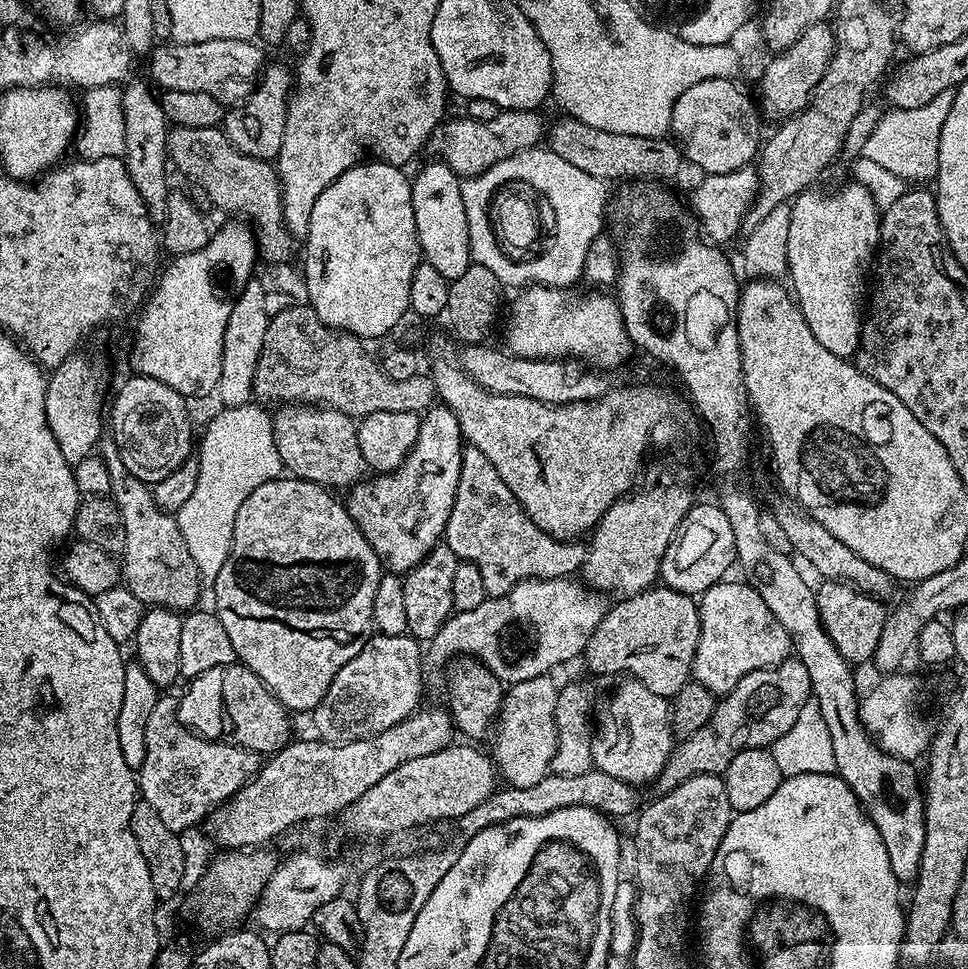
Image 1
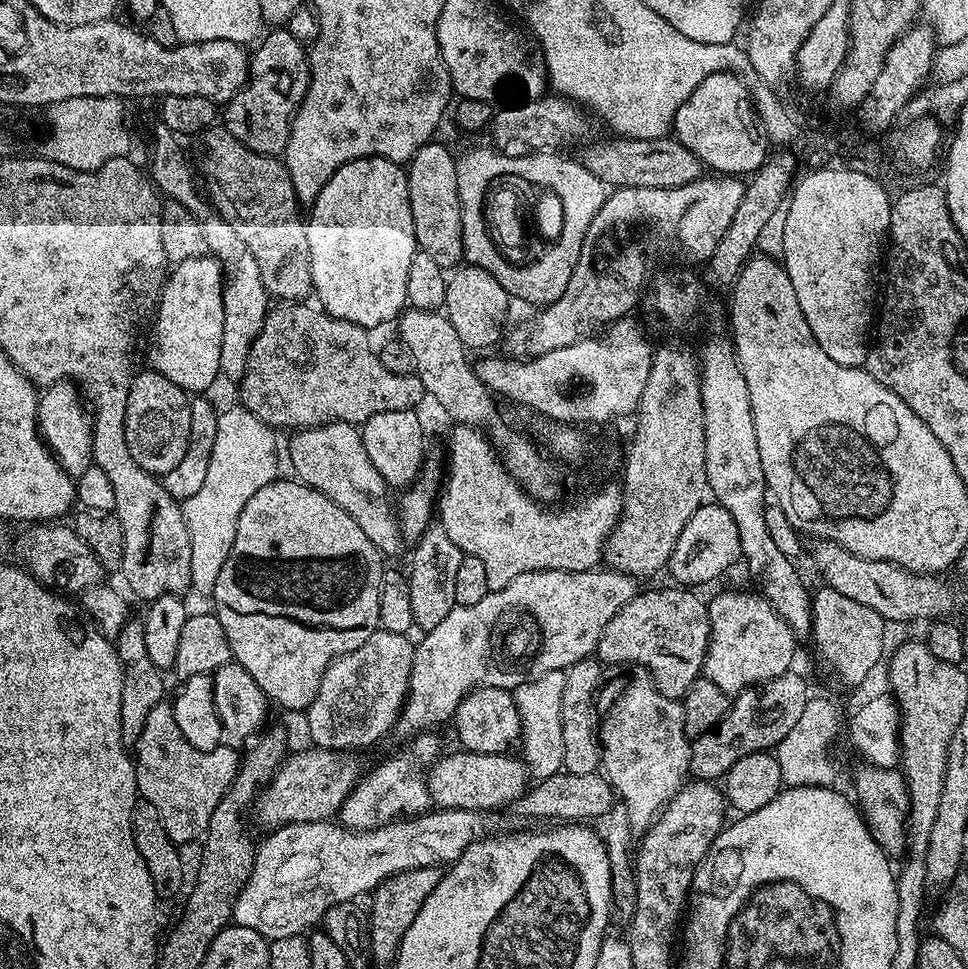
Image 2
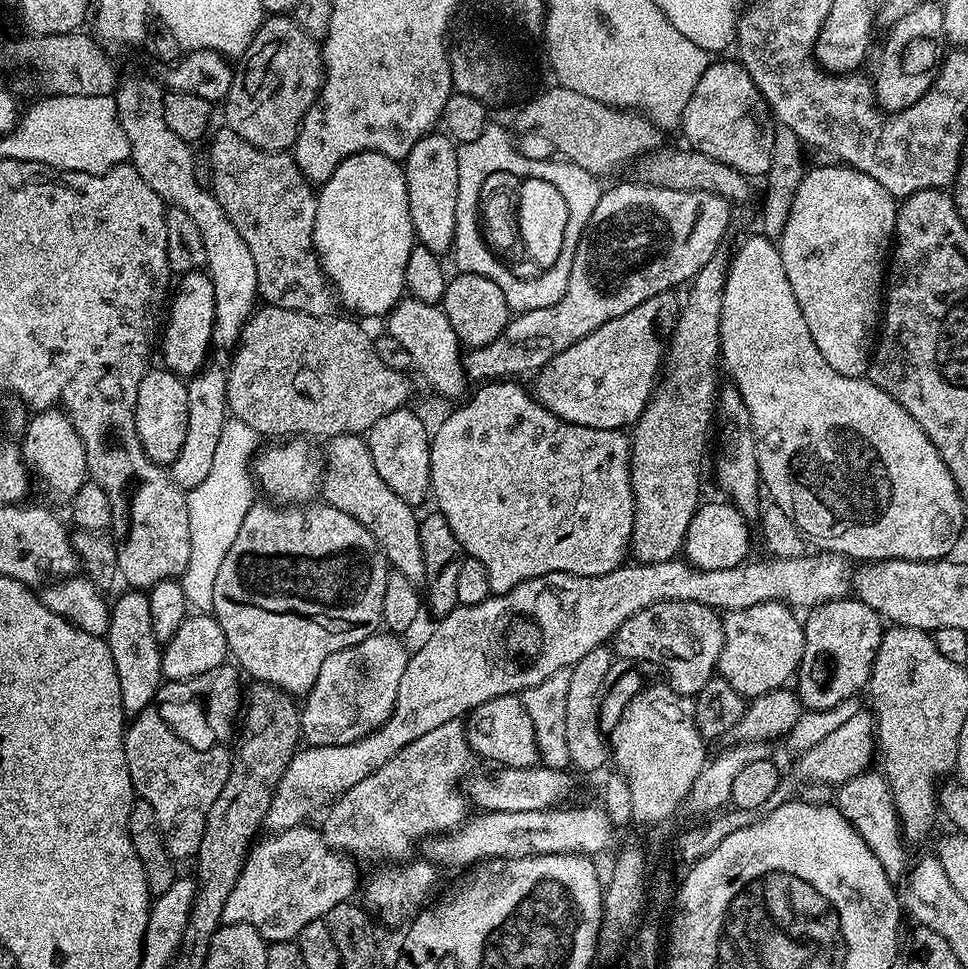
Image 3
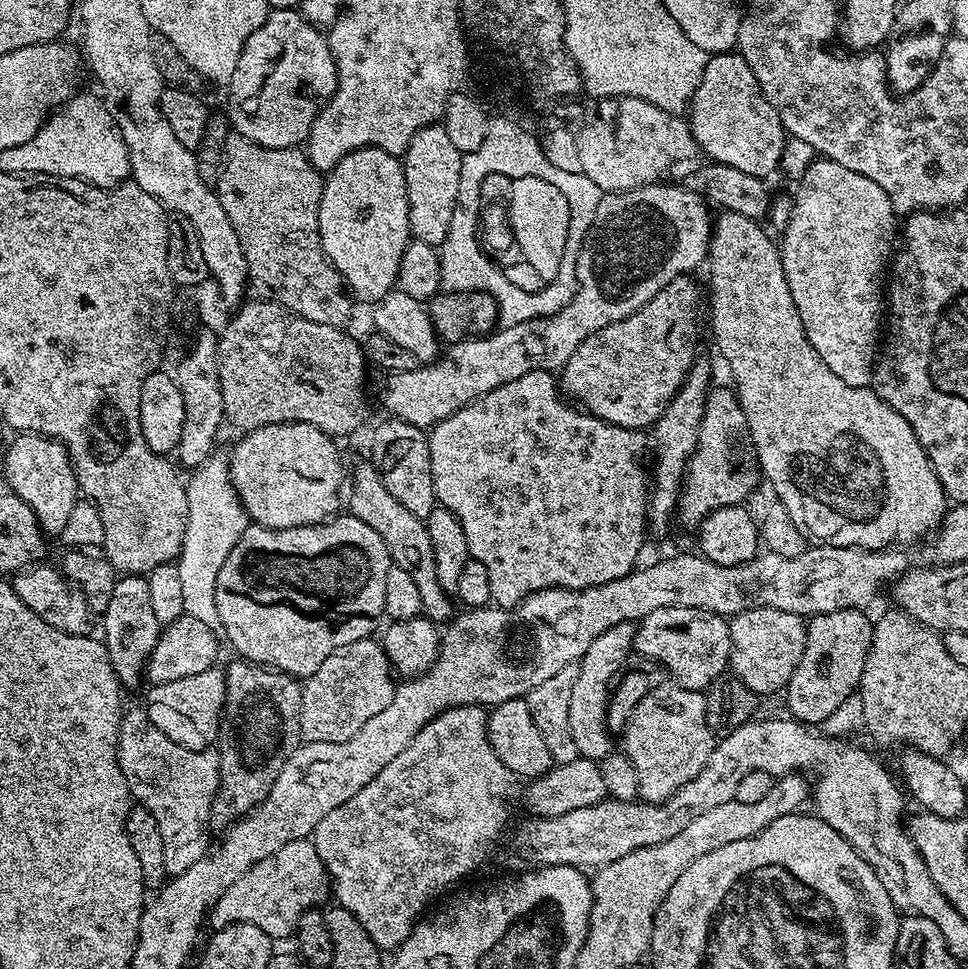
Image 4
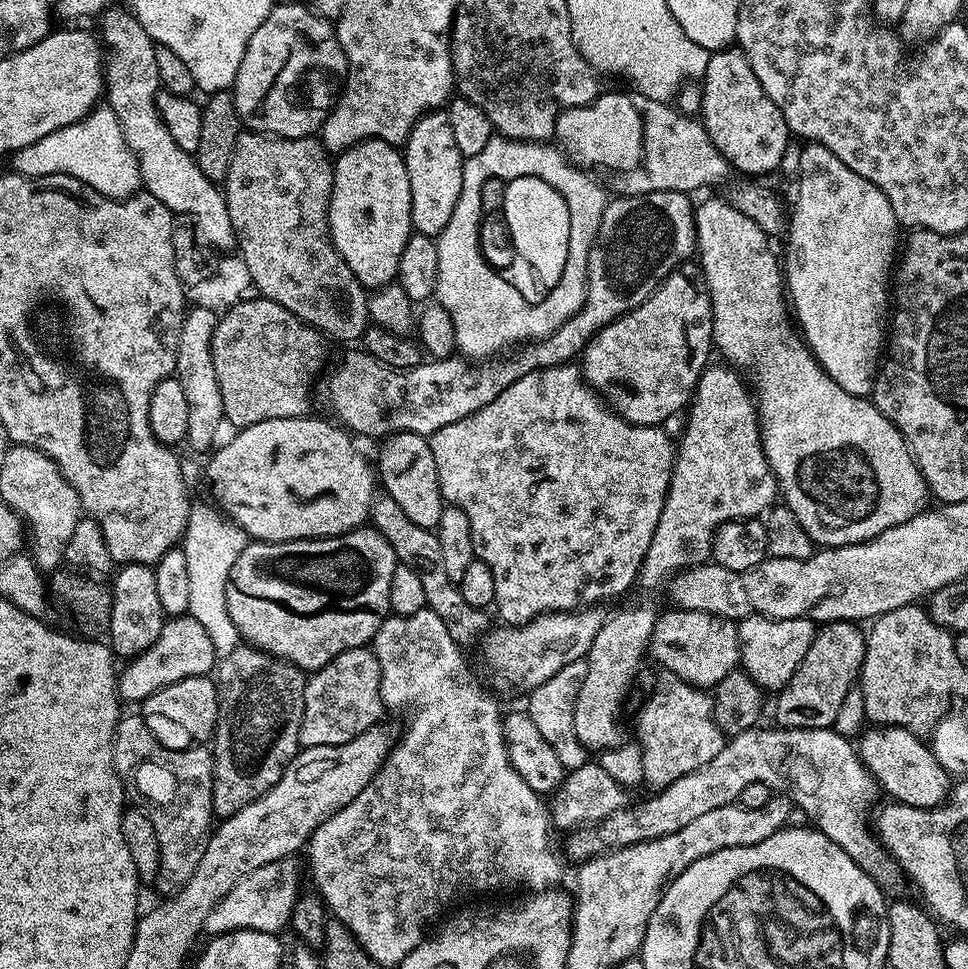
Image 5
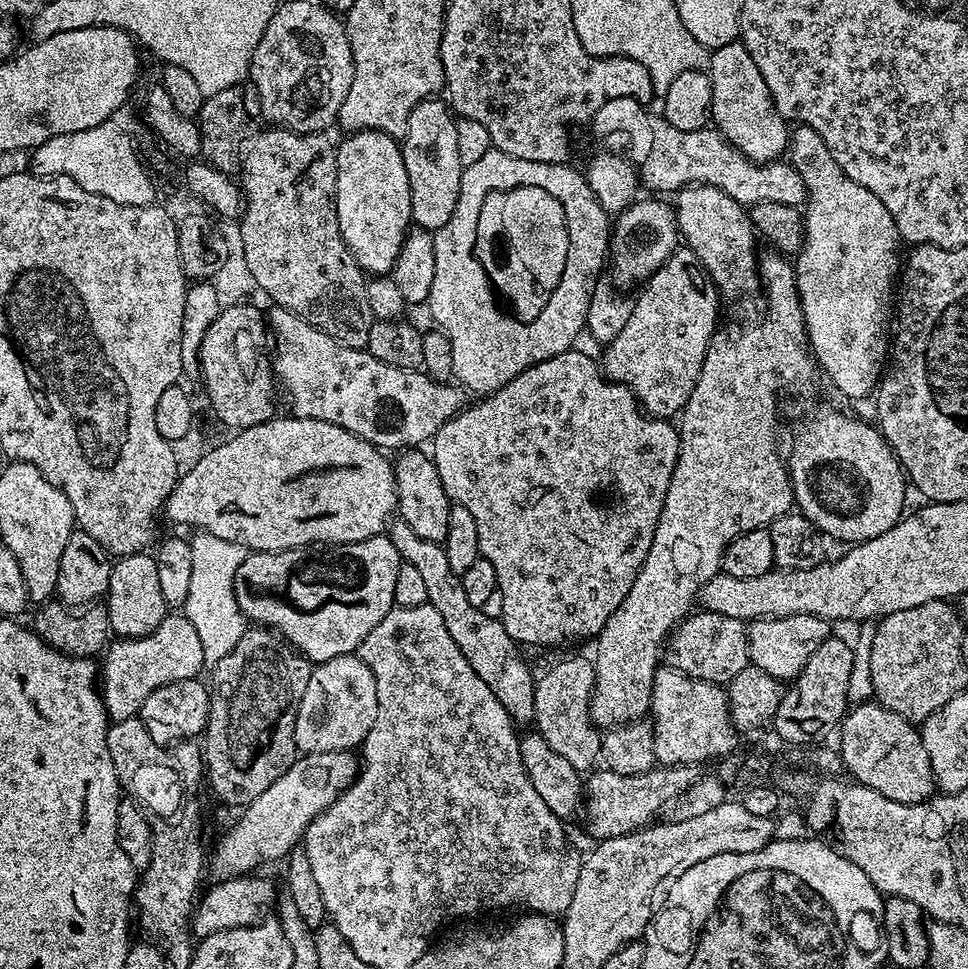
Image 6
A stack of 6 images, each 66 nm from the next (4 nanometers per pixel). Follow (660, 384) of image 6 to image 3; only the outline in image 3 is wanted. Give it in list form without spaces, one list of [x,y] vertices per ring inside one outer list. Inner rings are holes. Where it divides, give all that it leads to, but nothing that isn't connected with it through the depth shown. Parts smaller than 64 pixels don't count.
[[[664,294],[655,296],[618,318],[610,318],[610,322],[598,326],[598,330],[542,366],[534,376],[536,399],[558,418],[578,426],[624,430],[635,425],[656,391],[666,360],[666,348],[663,343],[660,345],[656,323],[668,308],[668,298]]]

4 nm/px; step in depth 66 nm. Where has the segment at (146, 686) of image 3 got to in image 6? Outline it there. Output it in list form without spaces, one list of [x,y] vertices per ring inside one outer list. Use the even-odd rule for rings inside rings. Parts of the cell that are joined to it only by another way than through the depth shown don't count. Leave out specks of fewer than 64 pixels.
[[[139,552],[119,557],[113,563],[110,574],[110,586],[106,593],[106,607],[113,633],[120,638],[149,636],[169,615],[166,598],[162,598],[158,566],[155,555]]]

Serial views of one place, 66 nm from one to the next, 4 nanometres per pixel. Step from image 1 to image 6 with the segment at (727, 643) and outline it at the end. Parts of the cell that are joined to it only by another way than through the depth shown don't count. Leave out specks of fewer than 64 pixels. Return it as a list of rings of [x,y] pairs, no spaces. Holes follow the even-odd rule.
[[[794,614],[793,616],[777,616],[763,620],[753,620],[748,624],[748,655],[750,663],[758,666],[758,670],[766,670],[776,680],[791,682],[810,662],[810,656],[830,635],[830,624],[827,620],[819,620],[810,614]]]

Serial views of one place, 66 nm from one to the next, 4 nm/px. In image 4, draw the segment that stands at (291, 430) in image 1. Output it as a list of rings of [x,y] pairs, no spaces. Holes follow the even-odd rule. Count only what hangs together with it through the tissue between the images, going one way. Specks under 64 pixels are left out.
[[[370,462],[358,465],[353,472],[351,469],[350,488],[351,484],[352,493],[346,496],[347,511],[366,522],[370,530],[378,530],[382,542],[386,542],[392,563],[402,566],[402,570],[414,578],[418,595],[422,597],[423,615],[437,626],[447,625],[454,616],[454,600],[442,590],[442,586],[438,586],[438,574],[434,571],[434,546],[430,542],[427,523],[421,517],[410,514],[410,510],[406,510],[406,506],[402,506],[402,502],[398,502],[390,490],[386,490],[378,470]]]

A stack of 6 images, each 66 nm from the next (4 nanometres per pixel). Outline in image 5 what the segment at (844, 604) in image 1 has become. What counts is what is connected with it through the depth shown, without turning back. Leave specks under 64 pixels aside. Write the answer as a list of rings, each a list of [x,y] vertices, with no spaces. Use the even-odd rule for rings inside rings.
[[[833,620],[817,627],[810,650],[806,650],[806,658],[802,658],[788,685],[779,689],[775,720],[779,727],[830,728],[835,725],[838,710],[842,710],[842,702],[846,702],[846,694],[859,681],[864,661],[865,633],[856,628],[859,627],[850,620]]]

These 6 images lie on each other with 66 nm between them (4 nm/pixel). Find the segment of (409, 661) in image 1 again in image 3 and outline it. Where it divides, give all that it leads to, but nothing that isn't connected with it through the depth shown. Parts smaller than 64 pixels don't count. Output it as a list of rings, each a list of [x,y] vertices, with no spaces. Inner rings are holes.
[[[396,634],[367,636],[361,644],[338,650],[330,654],[326,662],[322,662],[322,670],[318,670],[318,678],[308,695],[303,697],[300,708],[300,735],[311,747],[353,744],[379,730],[386,718],[390,718],[398,698],[398,685],[402,683],[402,674],[406,671],[410,655],[409,649],[404,649],[400,640],[403,639]]]

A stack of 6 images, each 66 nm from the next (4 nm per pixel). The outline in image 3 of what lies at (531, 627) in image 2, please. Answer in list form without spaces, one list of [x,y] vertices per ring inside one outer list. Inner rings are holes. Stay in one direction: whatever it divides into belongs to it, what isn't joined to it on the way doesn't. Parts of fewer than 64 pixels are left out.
[[[820,550],[817,553],[817,556],[805,554],[789,560],[753,559],[726,570],[702,570],[689,564],[687,559],[677,558],[653,564],[628,562],[601,576],[551,572],[545,576],[530,578],[501,596],[493,594],[486,602],[478,602],[474,606],[458,606],[437,623],[440,625],[425,638],[424,645],[409,655],[402,683],[398,685],[394,710],[379,730],[346,746],[308,746],[297,751],[278,782],[276,793],[270,802],[270,810],[264,815],[263,827],[269,828],[267,831],[272,834],[301,827],[307,821],[304,820],[307,816],[315,814],[316,808],[323,809],[331,805],[337,796],[358,786],[362,778],[370,778],[370,774],[386,766],[386,762],[390,762],[390,758],[410,746],[410,742],[422,738],[422,734],[430,734],[430,730],[451,720],[467,717],[473,708],[482,706],[482,702],[490,702],[499,696],[523,694],[526,689],[538,686],[538,682],[550,678],[550,674],[563,668],[571,669],[578,658],[582,658],[582,654],[590,654],[590,650],[607,645],[615,637],[622,622],[638,614],[638,610],[646,610],[646,606],[654,606],[667,600],[681,600],[705,604],[726,613],[771,600],[777,600],[779,604],[789,605],[796,610],[807,610],[831,600],[845,599],[854,580],[853,565],[848,557],[840,556],[837,552]]]

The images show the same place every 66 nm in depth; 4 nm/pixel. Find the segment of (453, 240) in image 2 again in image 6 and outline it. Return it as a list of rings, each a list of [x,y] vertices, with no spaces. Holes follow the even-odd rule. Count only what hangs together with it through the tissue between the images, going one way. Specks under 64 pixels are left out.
[[[443,99],[424,100],[410,114],[402,151],[406,162],[406,178],[410,178],[412,224],[417,228],[435,230],[450,222],[454,206],[458,206],[460,179],[465,165],[458,158],[457,117]]]

